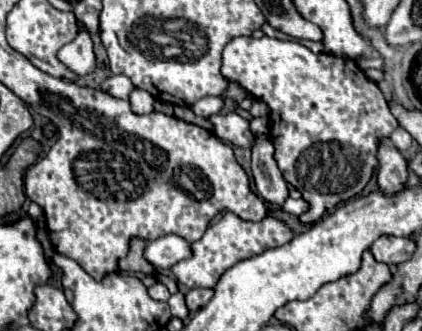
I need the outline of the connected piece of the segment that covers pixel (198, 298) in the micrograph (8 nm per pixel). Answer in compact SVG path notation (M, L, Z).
M190 289L186 293L186 307L188 307L188 311L192 311L192 313L198 311L200 307L204 307L212 299L212 295L214 295L212 289Z

